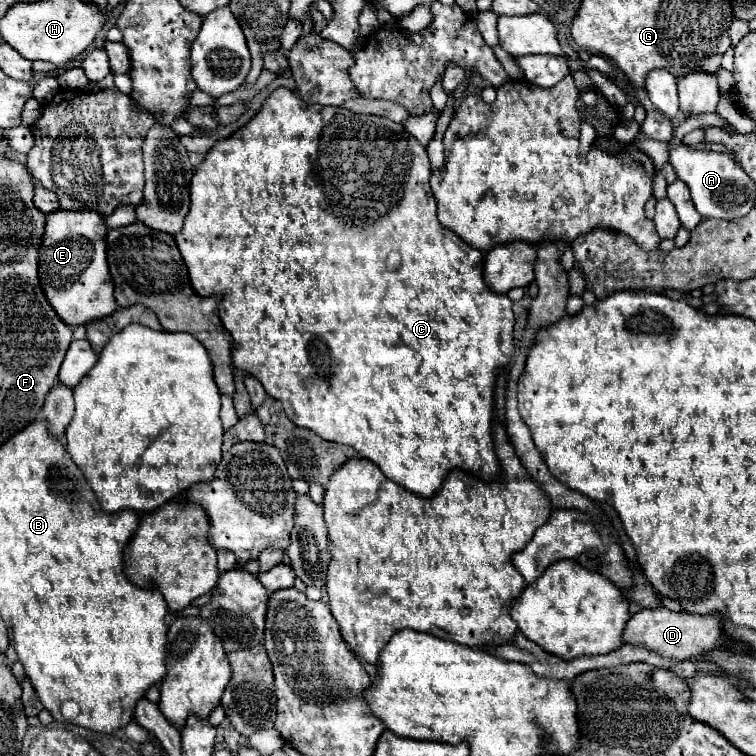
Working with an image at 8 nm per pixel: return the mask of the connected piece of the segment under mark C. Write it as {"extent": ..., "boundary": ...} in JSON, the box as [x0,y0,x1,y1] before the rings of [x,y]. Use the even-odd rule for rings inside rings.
{"extent":[174,86,514,496],"boundary":[[[282,86],[276,88],[246,126],[218,140],[206,152],[204,162],[194,168],[190,210],[182,232],[176,234],[174,240],[188,266],[196,294],[218,298],[220,320],[234,340],[234,366],[256,376],[266,392],[284,404],[284,412],[294,424],[314,430],[324,440],[352,446],[362,458],[380,466],[390,480],[420,496],[432,496],[440,490],[444,476],[454,468],[474,472],[484,480],[494,480],[492,476],[500,472],[490,422],[494,416],[496,370],[508,366],[514,356],[512,302],[506,294],[494,294],[484,284],[482,252],[464,244],[460,236],[438,222],[436,200],[430,190],[426,148],[410,136],[402,124],[372,114],[354,114],[344,106],[310,106],[302,102],[296,92]]]}

